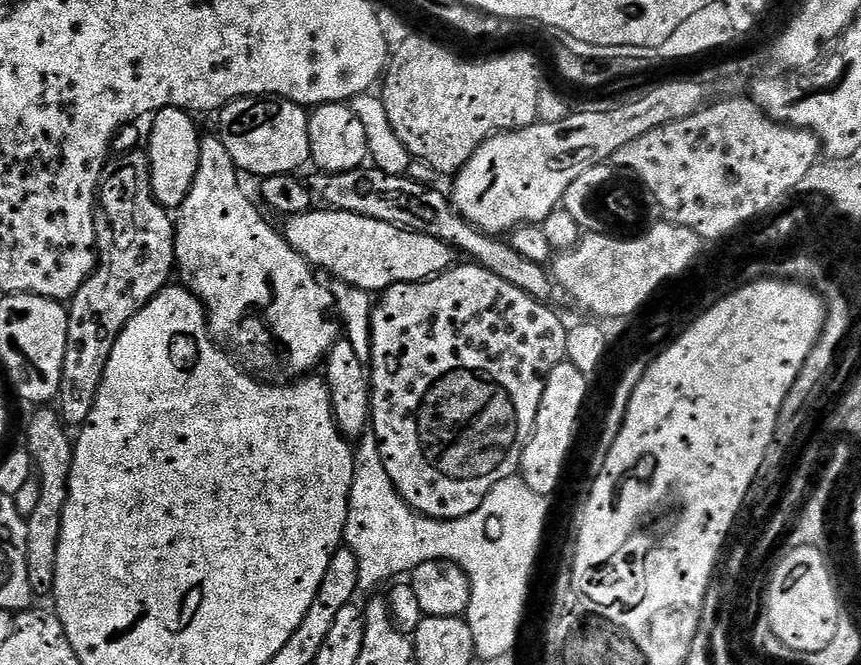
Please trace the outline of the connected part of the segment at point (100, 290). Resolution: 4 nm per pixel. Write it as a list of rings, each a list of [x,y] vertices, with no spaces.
[[[135,150],[124,155],[117,155],[115,158],[109,159],[104,165],[104,173],[100,175],[100,186],[98,189],[98,208],[102,213],[102,230],[96,233],[96,248],[98,251],[98,263],[90,274],[90,278],[86,278],[86,282],[82,282],[82,286],[72,295],[68,309],[68,337],[66,338],[66,358],[64,359],[64,369],[62,370],[62,382],[60,383],[60,394],[58,397],[58,411],[61,420],[65,425],[83,426],[90,418],[90,410],[94,410],[94,402],[98,398],[98,390],[104,381],[106,374],[106,366],[110,362],[110,353],[114,350],[114,342],[118,342],[118,338],[122,334],[122,330],[130,322],[130,318],[134,318],[134,314],[138,314],[138,310],[142,310],[149,302],[154,299],[163,288],[169,287],[171,278],[174,276],[176,266],[176,226],[173,217],[170,215],[169,209],[163,208],[156,200],[156,195],[152,189],[152,166],[153,161],[143,150]]]

